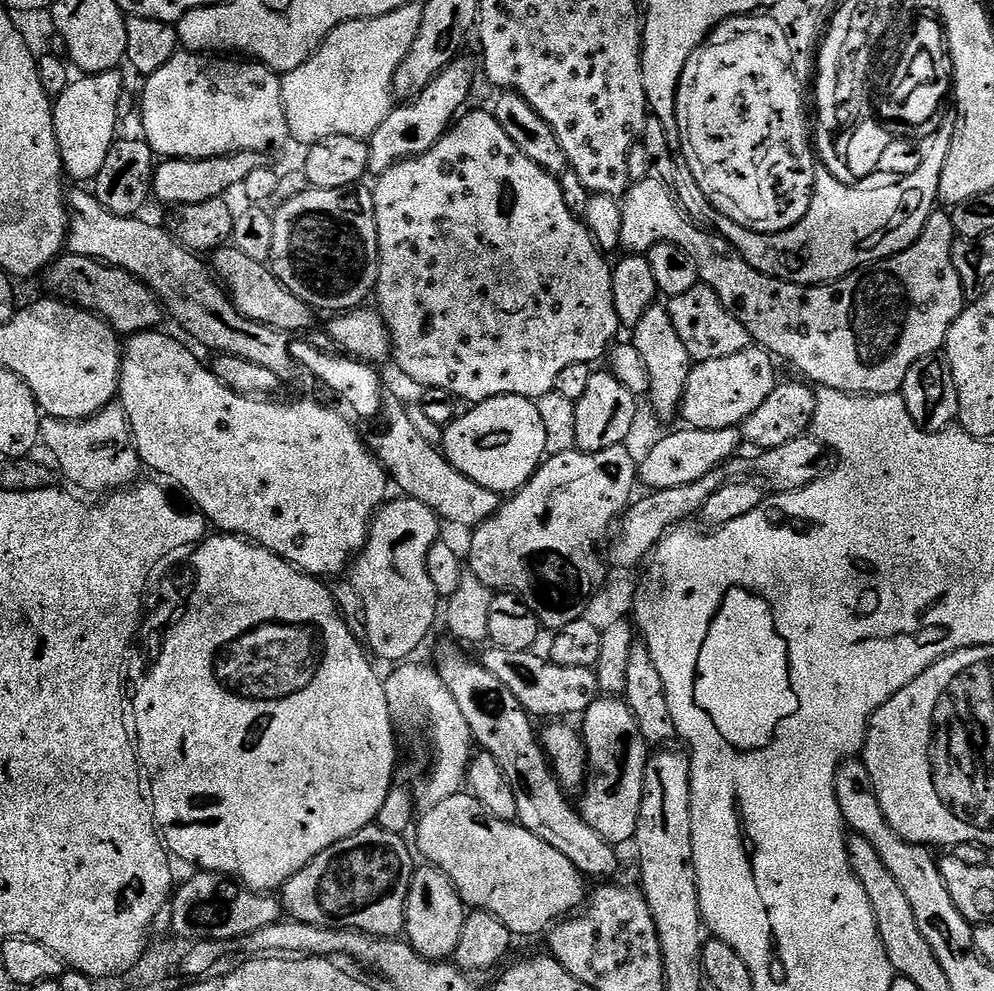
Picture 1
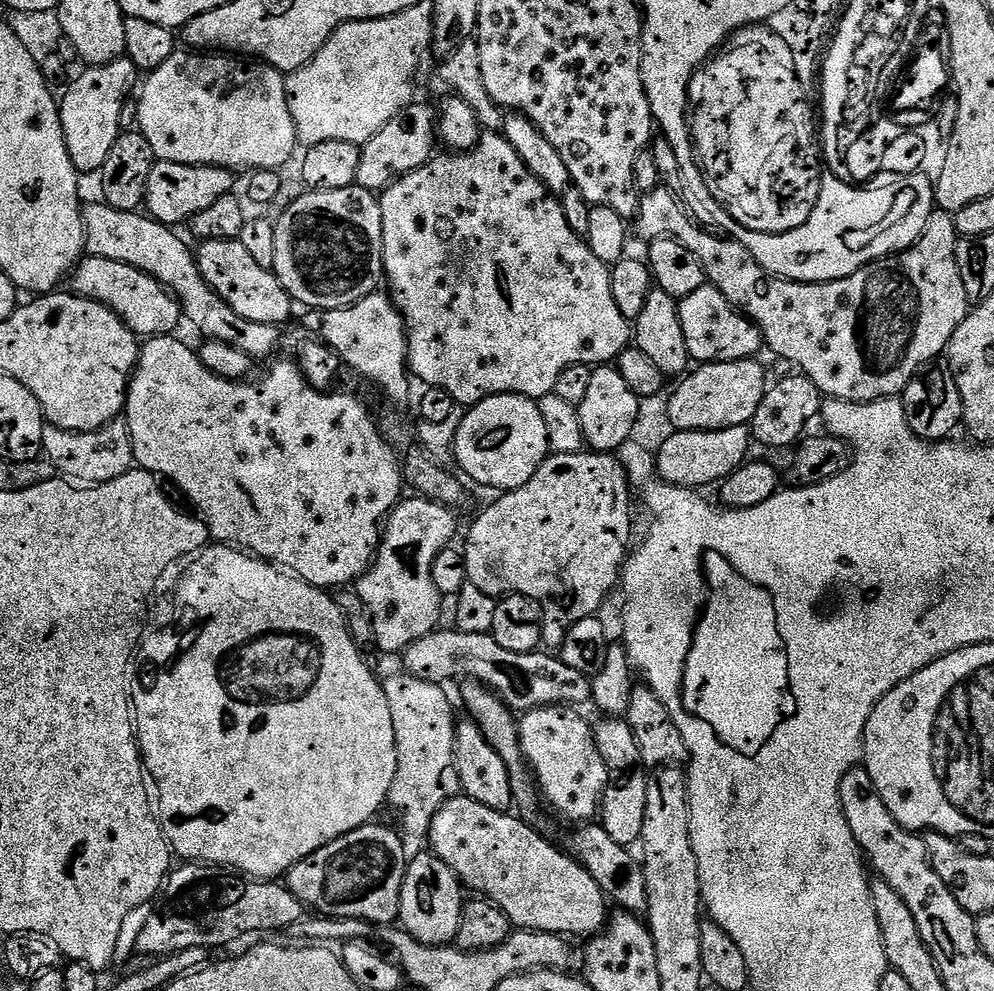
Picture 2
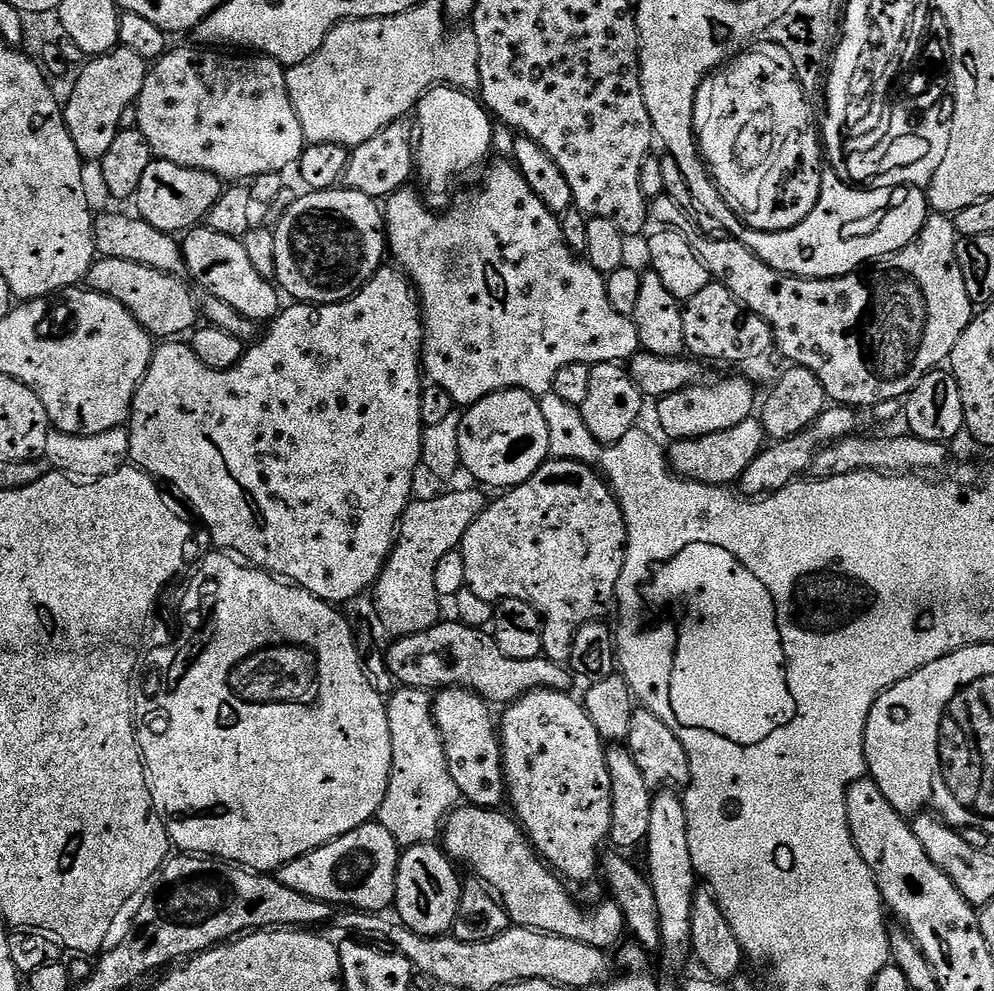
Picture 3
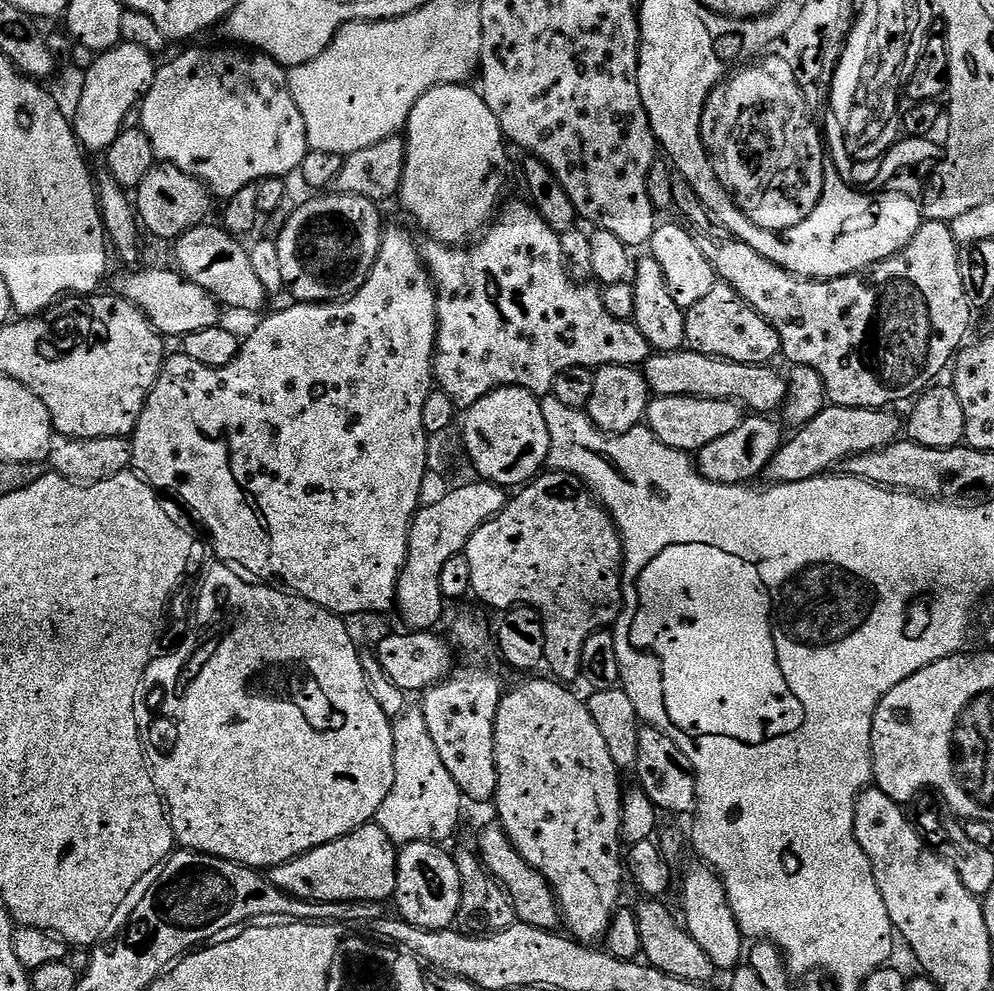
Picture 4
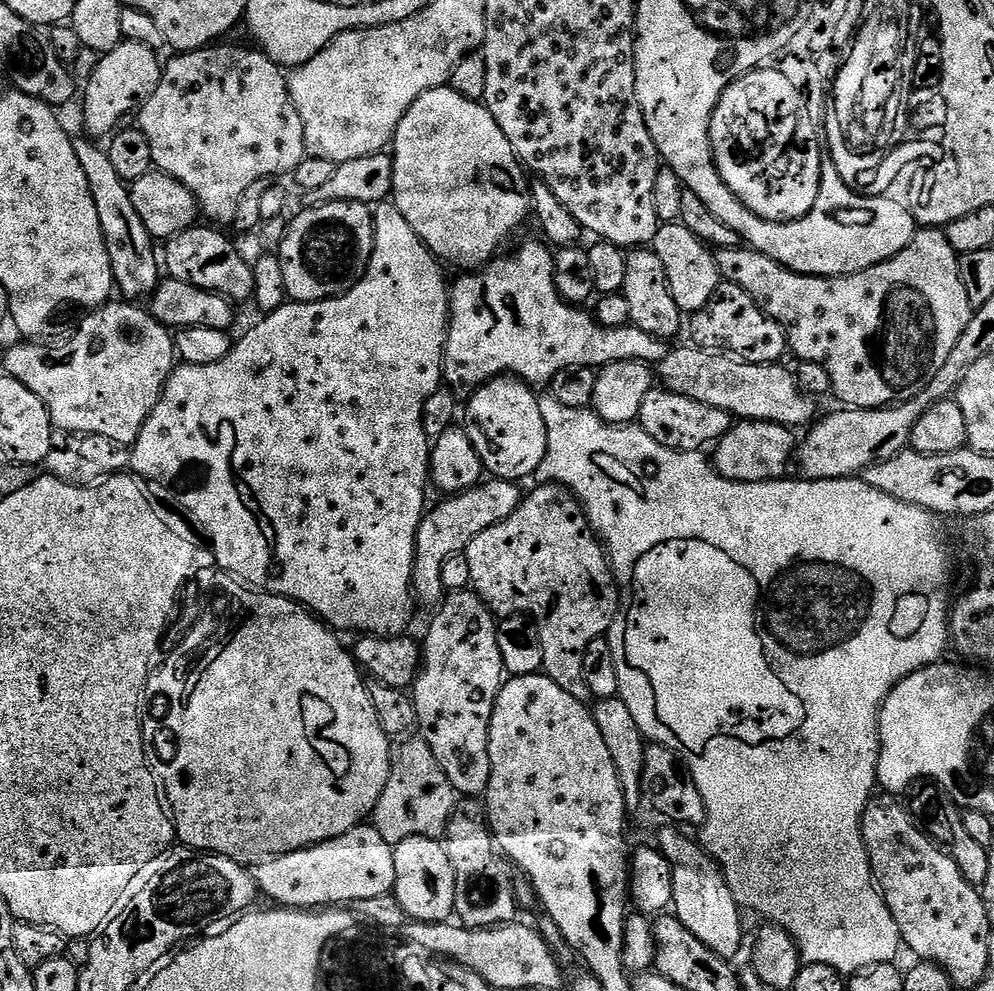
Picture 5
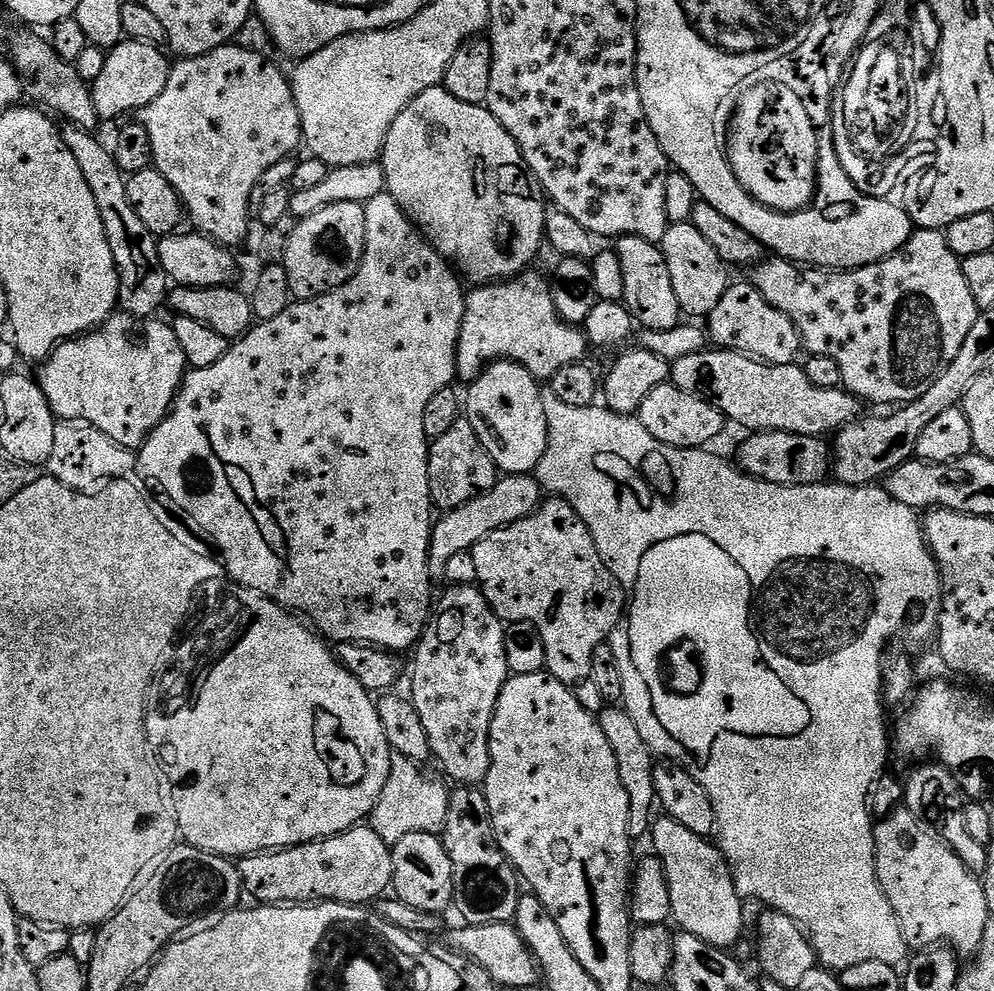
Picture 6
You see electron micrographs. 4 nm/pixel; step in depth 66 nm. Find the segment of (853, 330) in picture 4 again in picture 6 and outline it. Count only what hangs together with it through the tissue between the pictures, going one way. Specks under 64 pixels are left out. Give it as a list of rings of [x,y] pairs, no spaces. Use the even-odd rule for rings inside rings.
[[[940,230],[913,231],[912,237],[894,255],[861,268],[829,270],[811,266],[801,267],[799,264],[792,263],[791,260],[765,258],[755,265],[751,272],[750,283],[760,291],[762,298],[766,298],[766,302],[770,302],[770,306],[782,310],[782,314],[786,314],[786,318],[790,318],[790,322],[794,322],[803,347],[813,356],[834,358],[834,362],[838,362],[838,368],[842,370],[843,387],[861,401],[867,402],[869,400],[872,404],[903,406],[909,404],[911,400],[922,398],[922,394],[926,394],[926,390],[930,390],[930,386],[934,386],[934,382],[946,371],[950,366],[950,362],[954,362],[954,358],[958,358],[958,350],[962,350],[962,344],[966,342],[966,336],[970,334],[970,330],[974,330],[974,322],[978,315],[974,294],[970,294],[970,286],[966,286],[966,274],[962,274],[962,261],[959,256],[955,256],[950,250],[944,232]]]

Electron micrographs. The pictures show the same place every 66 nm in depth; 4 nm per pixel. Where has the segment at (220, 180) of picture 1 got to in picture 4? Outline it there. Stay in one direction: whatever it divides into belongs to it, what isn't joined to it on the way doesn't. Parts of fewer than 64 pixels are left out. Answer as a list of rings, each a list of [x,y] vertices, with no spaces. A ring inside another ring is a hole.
[[[157,162],[153,164],[150,174],[146,174],[146,178],[142,178],[142,182],[134,189],[134,203],[137,217],[147,235],[149,232],[150,235],[157,236],[160,240],[175,242],[186,235],[191,228],[197,228],[199,224],[209,219],[208,211],[211,210],[214,200],[208,191],[208,185],[203,180],[178,170],[178,166],[173,164]]]

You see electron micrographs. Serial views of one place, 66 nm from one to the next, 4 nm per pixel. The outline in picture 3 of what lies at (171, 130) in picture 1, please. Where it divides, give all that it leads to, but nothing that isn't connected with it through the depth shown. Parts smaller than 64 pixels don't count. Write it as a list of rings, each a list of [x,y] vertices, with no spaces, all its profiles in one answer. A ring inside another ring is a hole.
[[[173,47],[165,52],[151,65],[140,91],[136,104],[139,130],[150,142],[153,157],[209,172],[224,182],[248,182],[253,176],[283,173],[284,168],[291,164],[293,167],[303,154],[306,141],[302,122],[298,122],[290,102],[282,65],[259,54],[229,54],[224,50],[191,47]]]

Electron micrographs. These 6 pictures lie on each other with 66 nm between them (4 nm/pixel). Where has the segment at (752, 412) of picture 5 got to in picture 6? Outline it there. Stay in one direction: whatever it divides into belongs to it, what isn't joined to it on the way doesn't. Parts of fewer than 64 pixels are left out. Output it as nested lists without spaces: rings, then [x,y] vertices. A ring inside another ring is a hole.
[[[705,350],[686,354],[670,364],[670,382],[678,390],[694,392],[697,396],[709,400],[713,406],[732,420],[752,432],[789,432],[803,436],[831,437],[833,434],[851,424],[861,415],[861,401],[843,387],[823,388],[810,382],[807,371],[796,364],[765,364],[750,356],[723,350]]]

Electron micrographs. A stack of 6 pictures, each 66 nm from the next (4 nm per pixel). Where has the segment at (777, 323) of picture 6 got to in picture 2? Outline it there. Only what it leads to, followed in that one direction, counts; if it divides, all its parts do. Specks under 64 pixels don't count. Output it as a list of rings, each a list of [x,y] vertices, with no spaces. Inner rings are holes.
[[[705,282],[694,294],[686,294],[679,302],[678,322],[682,322],[682,334],[686,338],[686,350],[697,365],[734,362],[759,357],[765,347],[764,336],[748,317],[736,311],[720,291]]]

